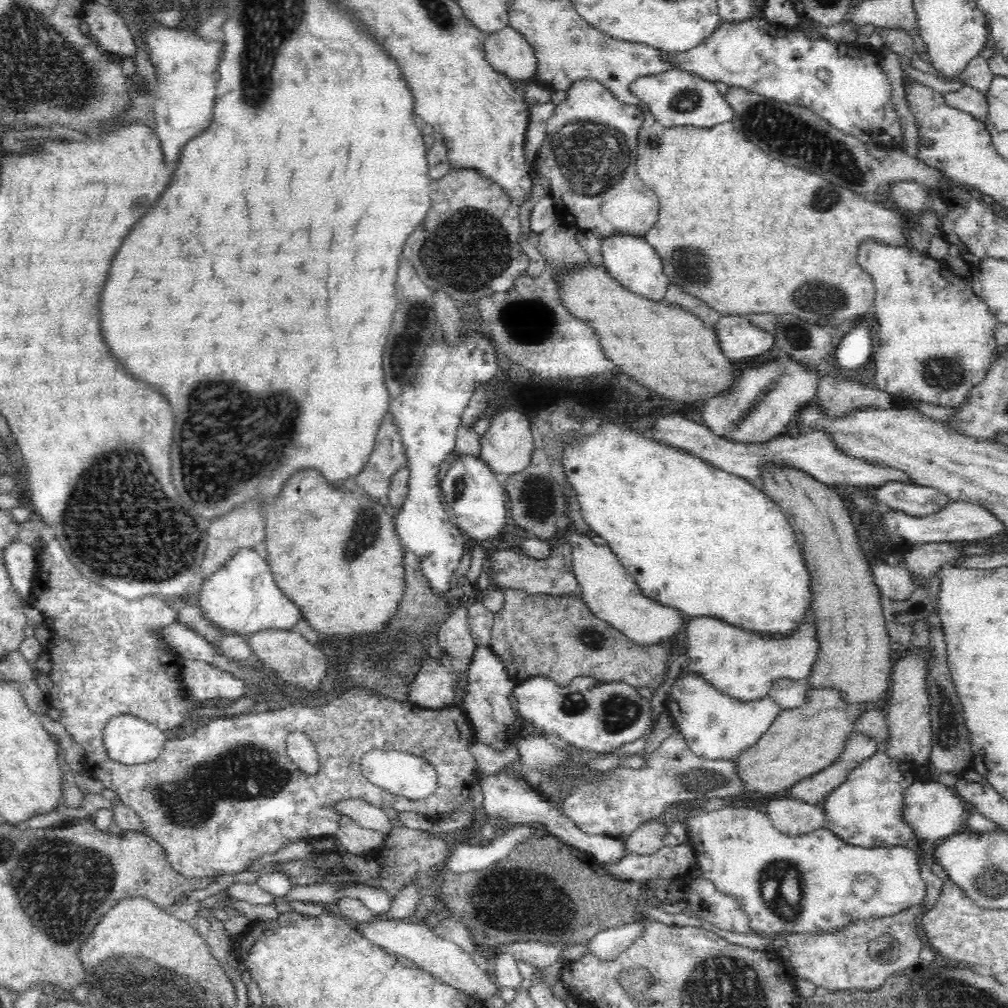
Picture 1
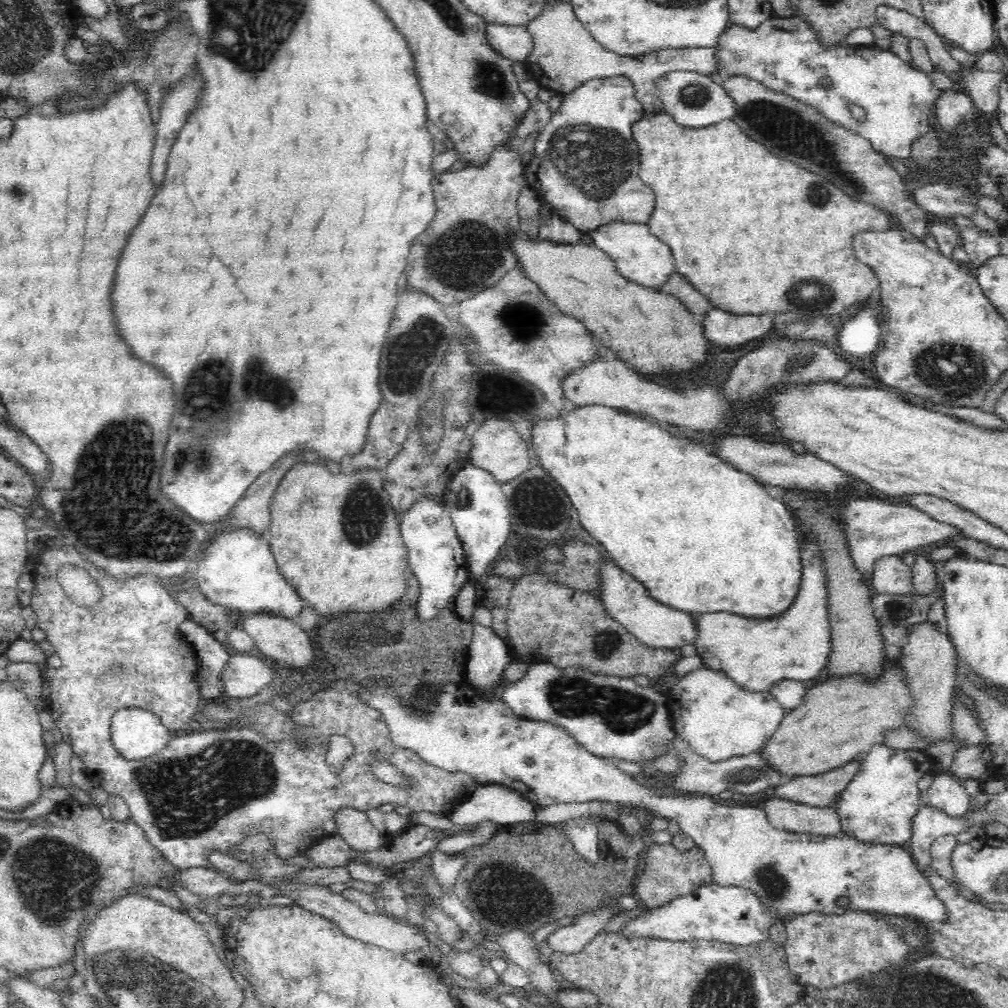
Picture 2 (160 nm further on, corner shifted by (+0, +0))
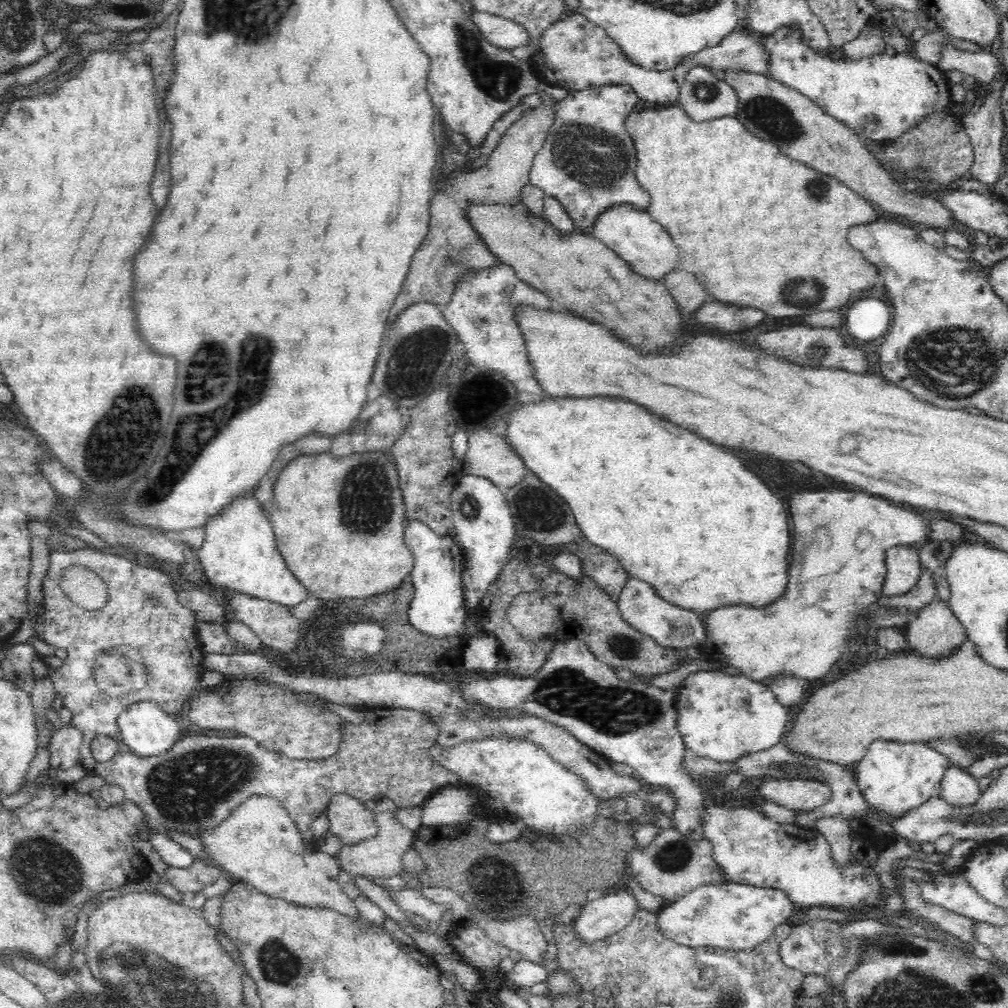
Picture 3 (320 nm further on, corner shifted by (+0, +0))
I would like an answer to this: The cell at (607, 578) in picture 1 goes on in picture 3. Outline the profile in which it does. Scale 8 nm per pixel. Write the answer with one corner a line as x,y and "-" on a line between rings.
630,577
624,584
624,588
620,590
620,594
614,598
618,601
618,610
624,620
632,628
654,638
660,646
678,650
688,648
688,646
700,647
706,642
706,626
696,611
666,602
661,596
658,596
650,583

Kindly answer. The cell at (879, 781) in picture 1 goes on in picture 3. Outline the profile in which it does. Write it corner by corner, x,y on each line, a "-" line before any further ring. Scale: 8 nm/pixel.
876,740
870,744
856,766
856,783
871,808
865,818
850,821
850,828
857,837
890,841
894,832
889,821
902,818
908,810
918,808
930,798
940,797
942,778
951,765
948,757
931,748
929,744

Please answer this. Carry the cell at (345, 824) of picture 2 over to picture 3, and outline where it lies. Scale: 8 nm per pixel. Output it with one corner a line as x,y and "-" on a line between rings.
344,793
334,795
330,799
325,819
329,822
329,831
341,838
341,844
356,844
362,840
374,838
378,832
376,815
367,810
362,801

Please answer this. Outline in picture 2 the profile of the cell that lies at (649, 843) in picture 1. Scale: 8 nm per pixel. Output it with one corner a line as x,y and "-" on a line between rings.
649,842
649,848
644,854
644,870
635,878
635,892
646,908
653,909
665,905
667,902
686,896
699,886
708,886
713,882
712,867
706,860
704,851
694,845
689,851
678,851
670,842
658,844

